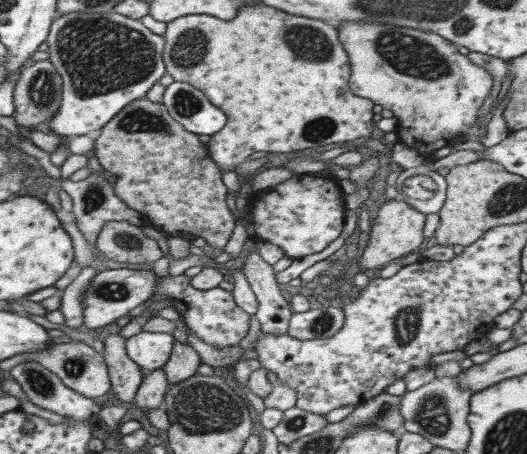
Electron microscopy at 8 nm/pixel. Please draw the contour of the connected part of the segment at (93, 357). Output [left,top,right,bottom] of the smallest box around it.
[32,340,110,398]

